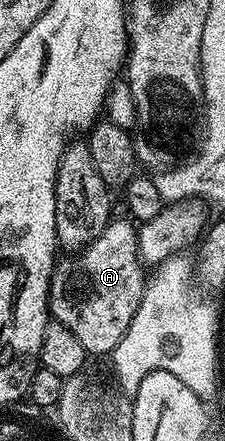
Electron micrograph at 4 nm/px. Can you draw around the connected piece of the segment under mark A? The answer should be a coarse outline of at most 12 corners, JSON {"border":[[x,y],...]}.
{"border":[[130,219],[51,272],[50,319],[92,357],[141,306]]}

